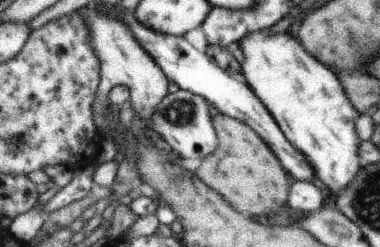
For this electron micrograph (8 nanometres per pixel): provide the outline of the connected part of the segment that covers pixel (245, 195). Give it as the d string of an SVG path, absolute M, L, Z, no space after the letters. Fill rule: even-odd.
M219 112L213 117L214 125L220 139L220 147L212 155L204 158L196 170L198 177L222 193L234 209L250 215L266 215L270 211L278 211L288 201L293 187L287 169L266 145L263 137L246 122ZM268 179L268 181L260 181Z

